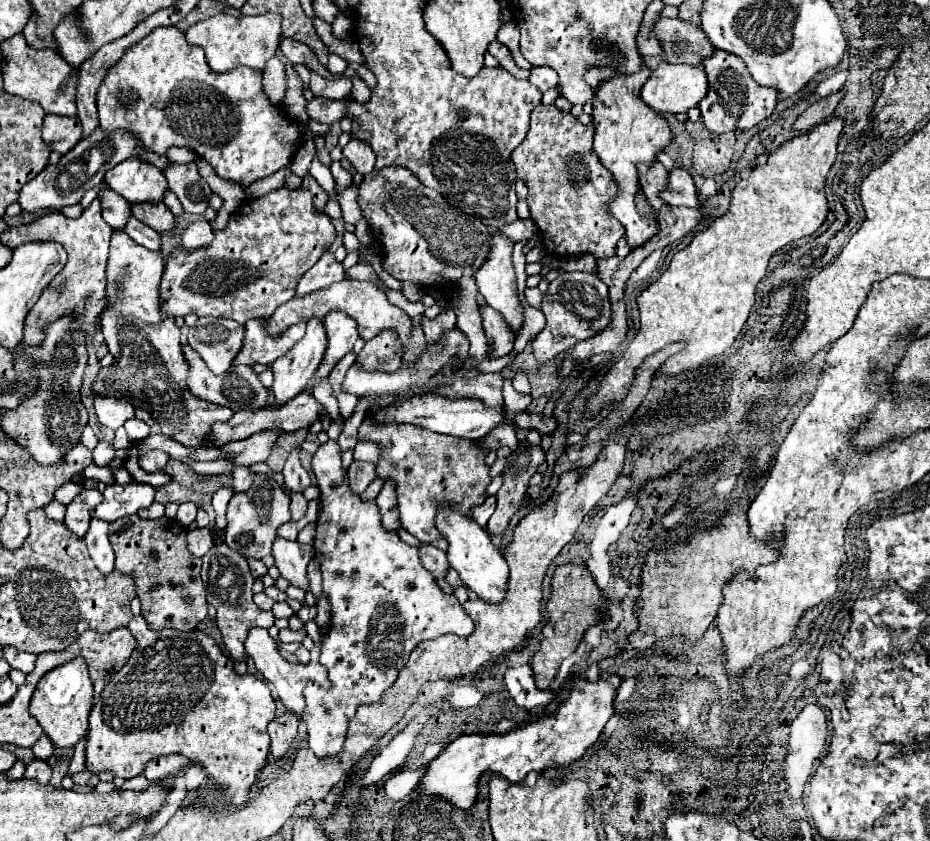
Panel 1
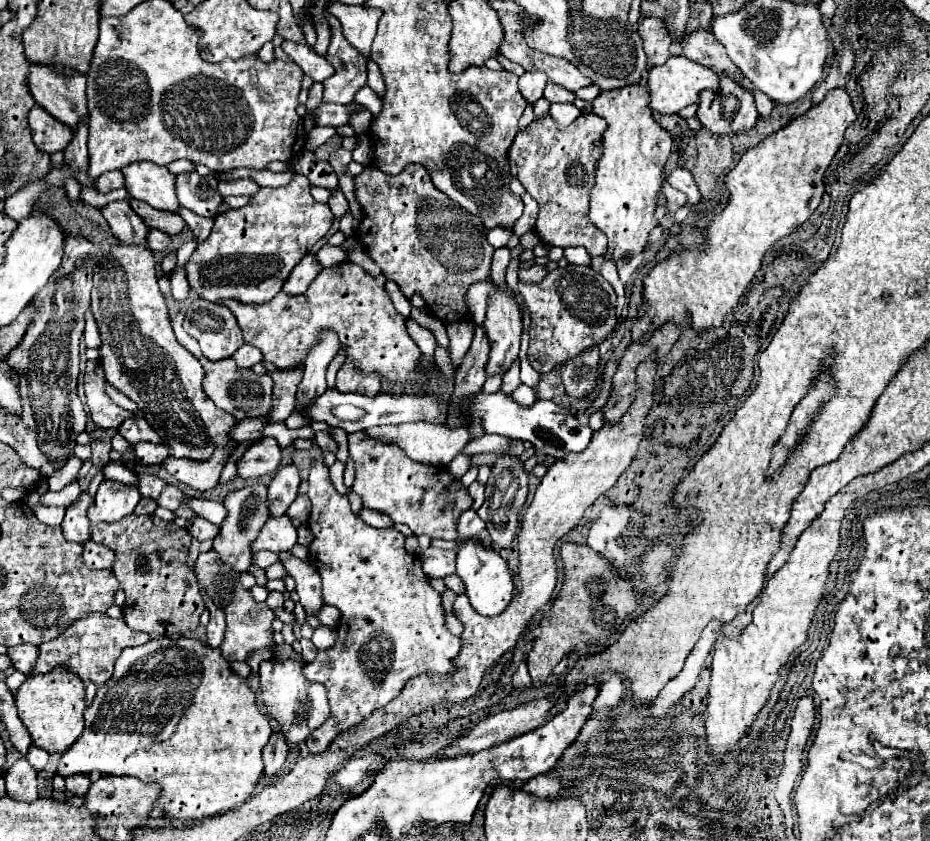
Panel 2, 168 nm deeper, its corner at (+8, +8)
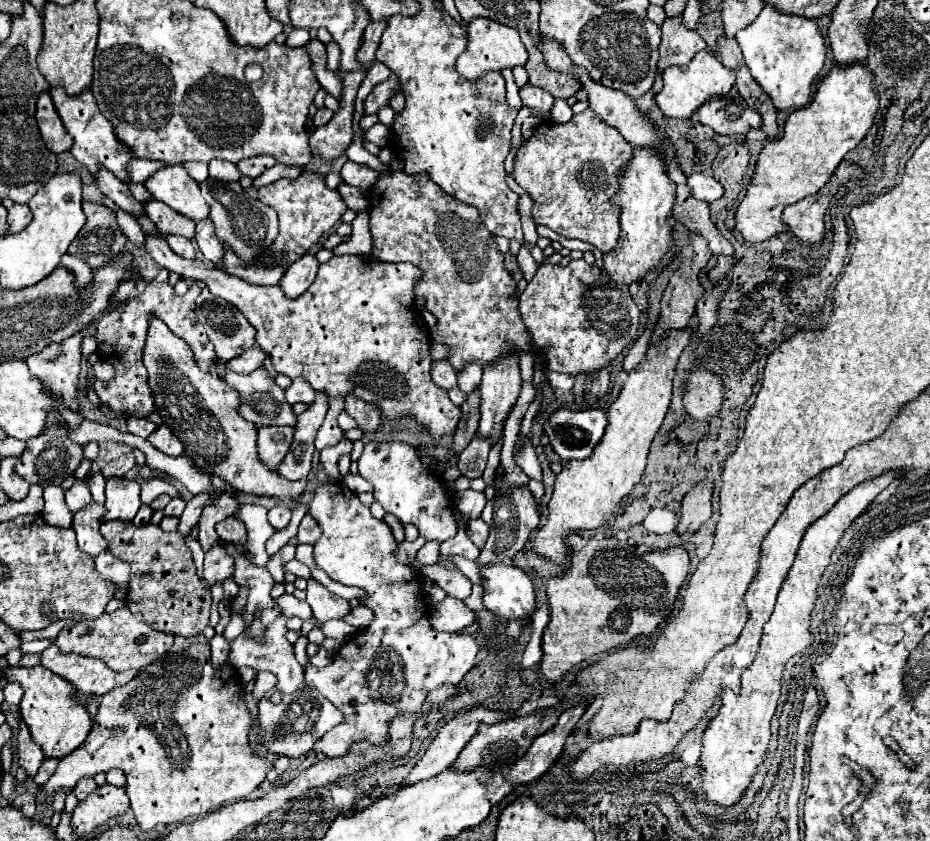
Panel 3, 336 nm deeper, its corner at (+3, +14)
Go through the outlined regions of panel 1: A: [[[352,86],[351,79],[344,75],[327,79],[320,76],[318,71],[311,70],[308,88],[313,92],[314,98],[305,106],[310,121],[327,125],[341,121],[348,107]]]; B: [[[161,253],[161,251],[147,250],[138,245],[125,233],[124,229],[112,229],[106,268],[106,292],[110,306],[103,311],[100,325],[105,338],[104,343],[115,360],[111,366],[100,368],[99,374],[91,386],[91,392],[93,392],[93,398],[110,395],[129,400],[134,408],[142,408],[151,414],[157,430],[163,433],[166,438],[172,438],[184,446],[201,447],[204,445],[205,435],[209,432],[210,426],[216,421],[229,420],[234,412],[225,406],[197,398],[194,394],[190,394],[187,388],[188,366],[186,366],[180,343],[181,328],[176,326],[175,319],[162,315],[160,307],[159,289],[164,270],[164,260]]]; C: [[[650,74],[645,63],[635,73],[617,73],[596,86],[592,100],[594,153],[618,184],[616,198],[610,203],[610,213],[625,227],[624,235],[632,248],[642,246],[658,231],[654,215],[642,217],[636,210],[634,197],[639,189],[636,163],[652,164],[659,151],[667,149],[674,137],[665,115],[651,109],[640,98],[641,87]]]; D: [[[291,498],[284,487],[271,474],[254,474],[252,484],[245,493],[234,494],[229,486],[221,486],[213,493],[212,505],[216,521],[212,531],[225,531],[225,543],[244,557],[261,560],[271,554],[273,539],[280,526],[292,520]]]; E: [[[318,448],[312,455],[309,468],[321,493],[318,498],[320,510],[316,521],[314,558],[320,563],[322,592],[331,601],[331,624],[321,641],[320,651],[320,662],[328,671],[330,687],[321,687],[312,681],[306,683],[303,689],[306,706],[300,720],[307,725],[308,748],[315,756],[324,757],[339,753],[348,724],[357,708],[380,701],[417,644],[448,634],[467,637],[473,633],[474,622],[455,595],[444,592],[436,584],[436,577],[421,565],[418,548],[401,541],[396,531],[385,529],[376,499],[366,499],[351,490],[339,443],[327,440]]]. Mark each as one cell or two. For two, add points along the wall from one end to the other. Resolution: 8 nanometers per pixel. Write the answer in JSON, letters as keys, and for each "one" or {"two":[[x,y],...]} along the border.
{"A":{"two":[[314,97],[333,99],[348,97]]},"B":"one","C":"one","D":{"two":[[234,494],[225,508],[224,530]]},"E":"one"}

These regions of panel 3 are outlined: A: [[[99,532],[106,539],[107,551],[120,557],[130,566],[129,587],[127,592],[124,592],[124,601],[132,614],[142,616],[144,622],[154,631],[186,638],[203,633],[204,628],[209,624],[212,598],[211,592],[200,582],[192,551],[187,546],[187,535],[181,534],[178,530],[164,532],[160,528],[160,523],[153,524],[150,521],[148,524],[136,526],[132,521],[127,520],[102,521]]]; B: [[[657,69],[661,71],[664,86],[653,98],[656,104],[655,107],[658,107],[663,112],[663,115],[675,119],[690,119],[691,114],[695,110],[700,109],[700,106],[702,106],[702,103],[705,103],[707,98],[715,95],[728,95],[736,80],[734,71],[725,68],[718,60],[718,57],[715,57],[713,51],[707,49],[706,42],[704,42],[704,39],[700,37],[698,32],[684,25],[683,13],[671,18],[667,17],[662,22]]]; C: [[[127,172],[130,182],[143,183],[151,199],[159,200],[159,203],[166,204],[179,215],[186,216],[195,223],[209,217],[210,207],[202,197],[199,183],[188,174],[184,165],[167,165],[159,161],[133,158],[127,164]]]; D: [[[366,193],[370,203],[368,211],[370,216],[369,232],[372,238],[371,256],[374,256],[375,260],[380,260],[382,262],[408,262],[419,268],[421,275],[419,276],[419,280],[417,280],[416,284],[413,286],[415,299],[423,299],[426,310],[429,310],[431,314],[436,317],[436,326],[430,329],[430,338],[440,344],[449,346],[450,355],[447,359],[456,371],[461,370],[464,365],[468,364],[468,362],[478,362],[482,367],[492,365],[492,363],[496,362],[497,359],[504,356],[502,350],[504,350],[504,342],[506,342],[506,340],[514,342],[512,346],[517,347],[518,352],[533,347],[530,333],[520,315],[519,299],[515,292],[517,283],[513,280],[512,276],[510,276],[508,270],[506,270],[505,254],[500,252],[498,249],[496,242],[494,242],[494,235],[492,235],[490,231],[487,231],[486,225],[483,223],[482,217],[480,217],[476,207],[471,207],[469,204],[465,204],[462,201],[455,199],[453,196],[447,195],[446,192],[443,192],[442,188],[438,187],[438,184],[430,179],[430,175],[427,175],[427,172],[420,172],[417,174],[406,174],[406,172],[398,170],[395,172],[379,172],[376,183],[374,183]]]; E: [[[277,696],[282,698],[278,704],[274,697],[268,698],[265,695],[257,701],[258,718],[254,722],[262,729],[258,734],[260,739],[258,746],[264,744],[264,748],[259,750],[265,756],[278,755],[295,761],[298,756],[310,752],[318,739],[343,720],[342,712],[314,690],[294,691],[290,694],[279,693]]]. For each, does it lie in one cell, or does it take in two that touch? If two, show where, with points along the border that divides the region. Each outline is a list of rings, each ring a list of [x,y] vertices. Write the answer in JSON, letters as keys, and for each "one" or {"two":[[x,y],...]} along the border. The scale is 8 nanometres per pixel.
{"A":"one","B":{"two":[[707,49],[698,51],[686,64],[671,64],[661,71]]},"C":{"two":[[167,165],[158,168],[142,182]]},"D":"one","E":"one"}

